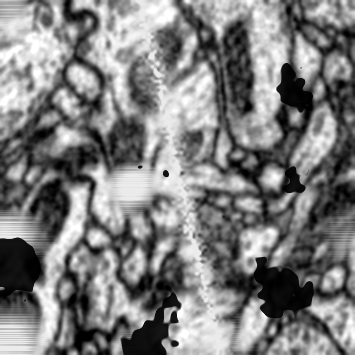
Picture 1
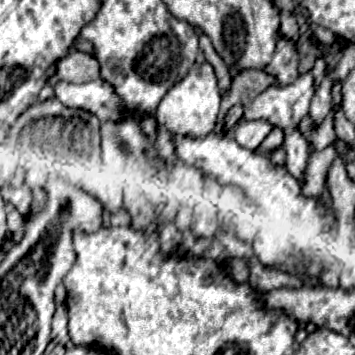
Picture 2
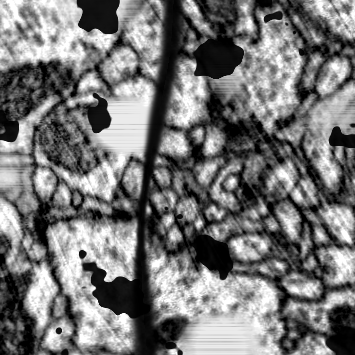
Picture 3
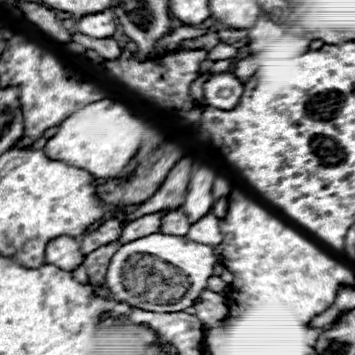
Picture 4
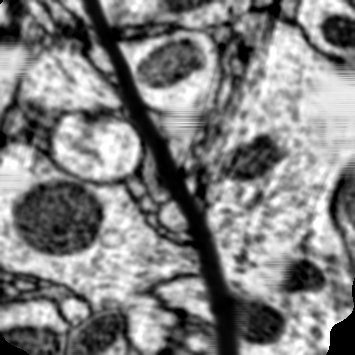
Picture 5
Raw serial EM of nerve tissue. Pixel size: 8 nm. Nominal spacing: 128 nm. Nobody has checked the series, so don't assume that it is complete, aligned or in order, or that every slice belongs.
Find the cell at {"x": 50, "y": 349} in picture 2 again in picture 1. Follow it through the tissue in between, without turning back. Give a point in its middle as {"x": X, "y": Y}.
{"x": 69, "y": 326}

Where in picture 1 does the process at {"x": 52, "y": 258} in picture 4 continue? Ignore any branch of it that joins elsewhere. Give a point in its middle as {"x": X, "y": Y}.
{"x": 82, "y": 78}

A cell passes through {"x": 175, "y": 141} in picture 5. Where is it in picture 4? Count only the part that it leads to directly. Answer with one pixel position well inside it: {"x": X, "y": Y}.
{"x": 197, "y": 198}

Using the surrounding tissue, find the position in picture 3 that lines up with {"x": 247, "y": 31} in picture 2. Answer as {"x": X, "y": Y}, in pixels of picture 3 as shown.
{"x": 234, "y": 31}

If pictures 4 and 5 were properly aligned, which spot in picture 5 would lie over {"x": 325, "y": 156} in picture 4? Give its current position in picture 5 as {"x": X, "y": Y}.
{"x": 285, "y": 276}

